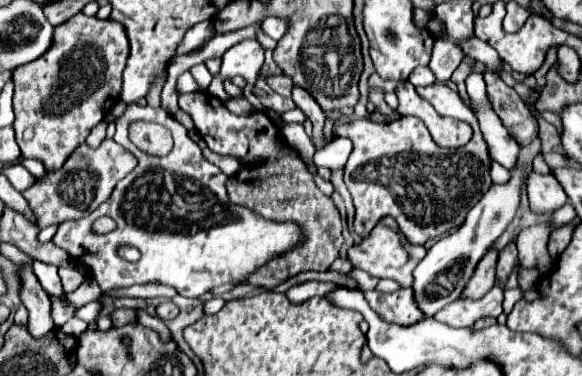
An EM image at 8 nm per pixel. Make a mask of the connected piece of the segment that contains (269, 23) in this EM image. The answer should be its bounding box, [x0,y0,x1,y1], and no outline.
[263,18,287,40]

